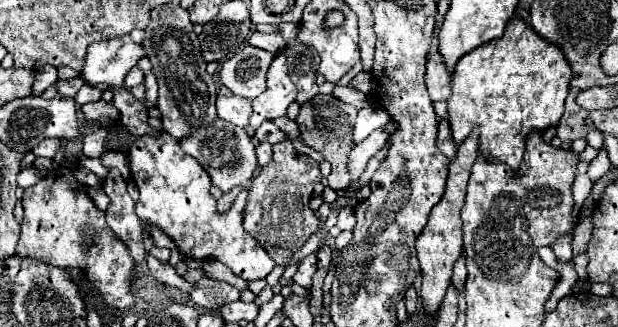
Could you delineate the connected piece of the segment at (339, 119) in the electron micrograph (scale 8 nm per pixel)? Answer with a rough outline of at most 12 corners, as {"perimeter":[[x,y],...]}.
{"perimeter":[[333,94],[301,104],[301,138],[331,164],[333,190],[351,184],[357,108]]}

